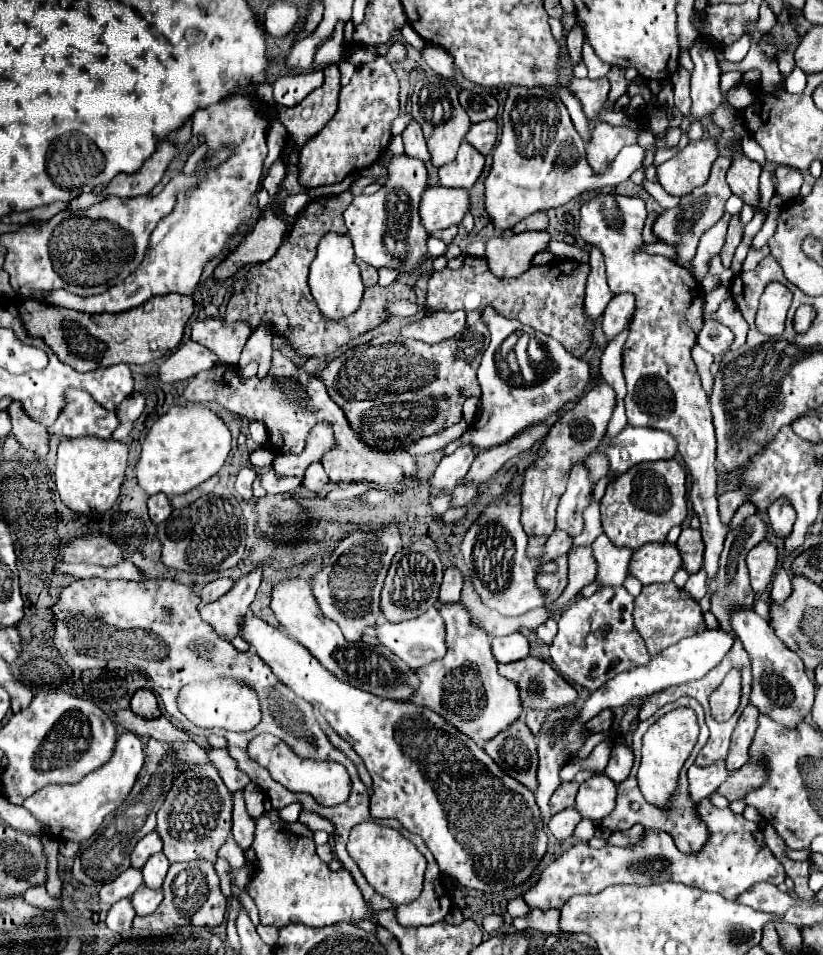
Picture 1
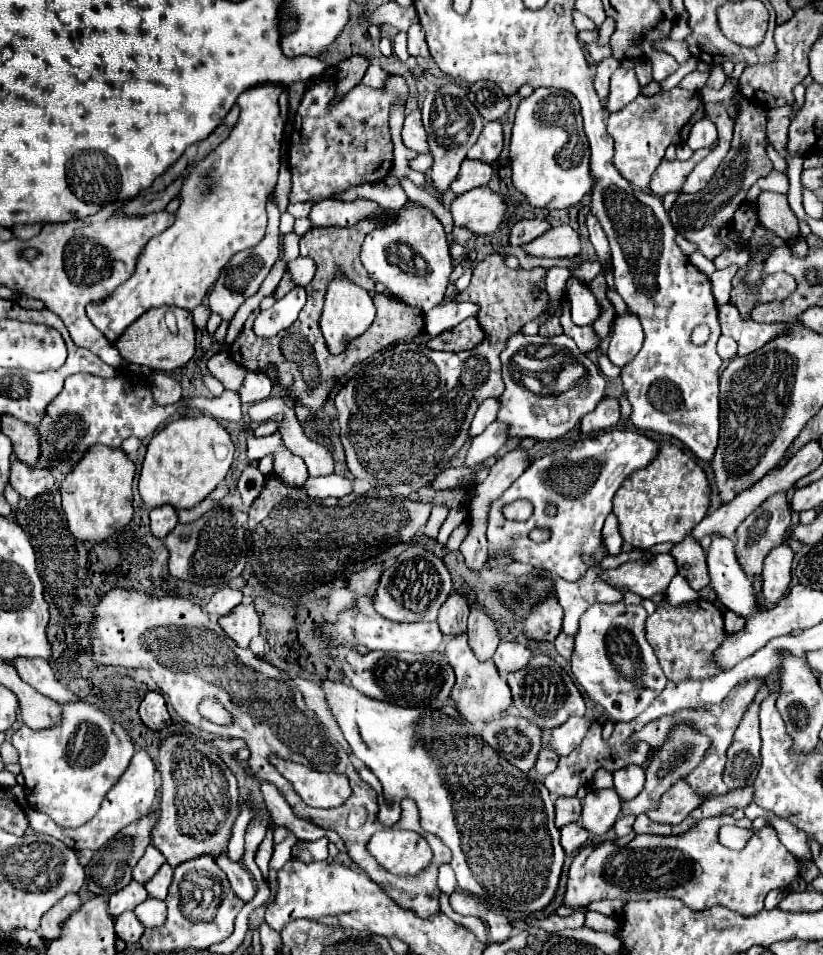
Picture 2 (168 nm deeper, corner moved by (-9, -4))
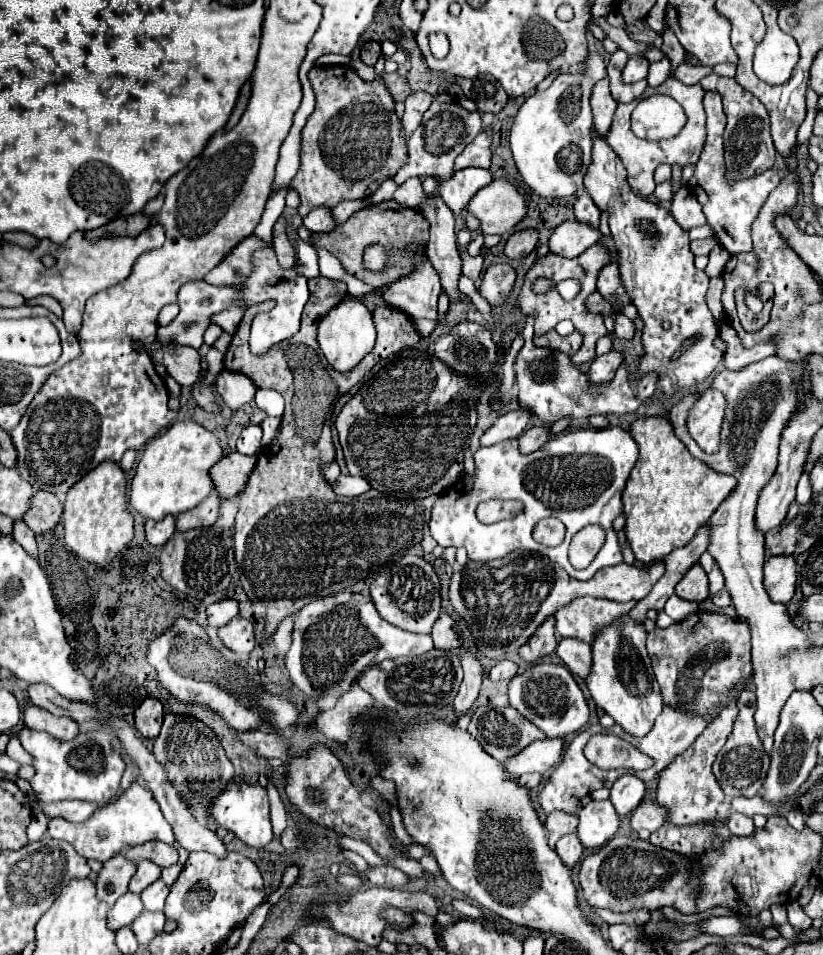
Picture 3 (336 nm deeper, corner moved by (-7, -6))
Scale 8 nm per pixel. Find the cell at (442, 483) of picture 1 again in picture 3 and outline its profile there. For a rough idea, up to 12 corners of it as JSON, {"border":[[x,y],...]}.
{"border":[[528,409],[508,411],[484,433],[494,445],[520,437],[530,423]]}

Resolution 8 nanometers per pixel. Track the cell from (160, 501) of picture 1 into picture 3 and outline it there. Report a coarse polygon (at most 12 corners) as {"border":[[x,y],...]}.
{"border":[[174,517],[146,521],[150,545],[164,545],[176,531]]}

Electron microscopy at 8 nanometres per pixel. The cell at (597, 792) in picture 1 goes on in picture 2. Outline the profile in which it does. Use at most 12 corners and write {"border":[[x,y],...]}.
{"border":[[616,789],[584,797],[582,825],[604,835],[620,815]]}

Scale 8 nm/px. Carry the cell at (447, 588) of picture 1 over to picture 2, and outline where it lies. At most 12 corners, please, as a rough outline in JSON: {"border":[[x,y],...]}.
{"border":[[454,591],[440,607],[440,631],[466,631],[468,599]]}

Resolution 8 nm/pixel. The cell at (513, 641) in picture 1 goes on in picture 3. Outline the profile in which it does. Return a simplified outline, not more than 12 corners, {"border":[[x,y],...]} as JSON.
{"border":[[500,661],[490,669],[490,679],[510,681],[518,673],[514,661]]}

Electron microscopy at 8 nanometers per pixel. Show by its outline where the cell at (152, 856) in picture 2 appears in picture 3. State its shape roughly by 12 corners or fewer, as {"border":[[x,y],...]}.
{"border":[[152,861],[138,863],[130,881],[132,893],[142,893],[158,877]]}

